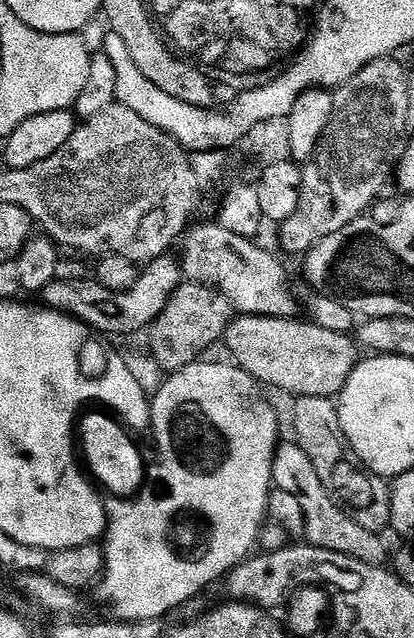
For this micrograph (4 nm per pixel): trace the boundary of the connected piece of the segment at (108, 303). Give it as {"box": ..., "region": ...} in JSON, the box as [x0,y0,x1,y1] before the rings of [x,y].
{"box":[41,254,184,337],"region":[[[165,254],[146,264],[136,284],[127,292],[111,292],[91,277],[71,280],[56,277],[41,292],[42,306],[48,307],[50,311],[59,311],[62,315],[70,315],[72,319],[80,319],[86,327],[98,331],[104,337],[135,335],[143,330],[146,332],[155,319],[167,311],[167,302],[180,283],[184,282],[180,260],[171,258],[170,254]]]}

